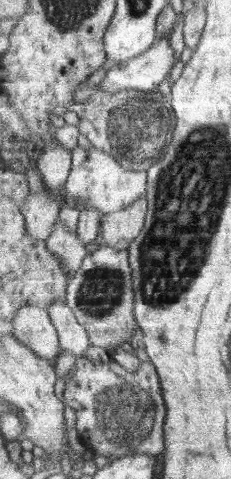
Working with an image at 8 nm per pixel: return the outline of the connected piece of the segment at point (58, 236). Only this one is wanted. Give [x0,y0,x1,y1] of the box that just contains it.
[47,217,91,280]

